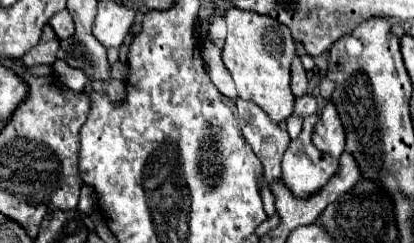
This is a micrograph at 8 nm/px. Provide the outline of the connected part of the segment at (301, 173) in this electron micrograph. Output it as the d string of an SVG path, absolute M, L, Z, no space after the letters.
M311 115L303 121L303 131L297 139L293 139L283 155L283 181L299 193L299 197L307 197L311 189L319 189L331 173L335 173L339 161L321 153L313 143L313 127L317 123L317 115Z

